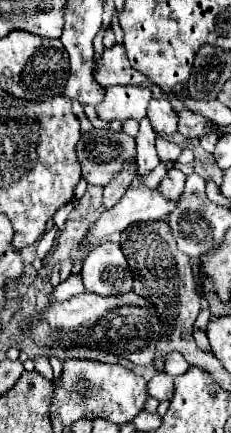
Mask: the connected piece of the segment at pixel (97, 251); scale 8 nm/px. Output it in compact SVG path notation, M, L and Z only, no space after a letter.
M114 242L96 246L82 266L82 280L88 292L100 296L116 296L132 290L132 272L128 262Z

